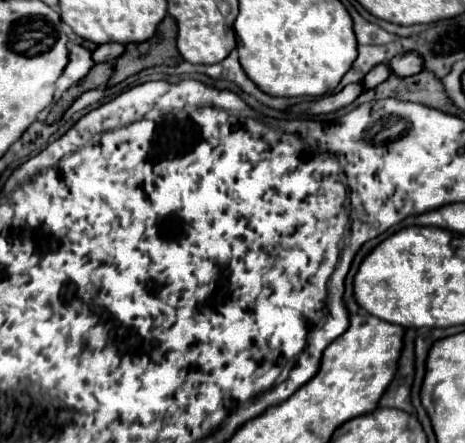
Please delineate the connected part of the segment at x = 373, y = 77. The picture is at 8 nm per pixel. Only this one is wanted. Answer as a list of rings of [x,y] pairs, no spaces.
[[[387,63],[375,65],[375,69],[371,69],[371,73],[367,73],[367,77],[363,79],[363,85],[365,85],[365,89],[373,89],[381,81],[385,81],[389,75],[391,75],[391,67]]]

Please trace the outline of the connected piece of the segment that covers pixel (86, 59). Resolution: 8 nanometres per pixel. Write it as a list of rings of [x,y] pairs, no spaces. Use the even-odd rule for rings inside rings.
[[[71,43],[71,55],[69,55],[69,63],[65,67],[65,75],[71,77],[73,81],[79,81],[89,73],[89,69],[93,65],[95,65],[95,61],[91,57],[91,51],[83,45]]]

